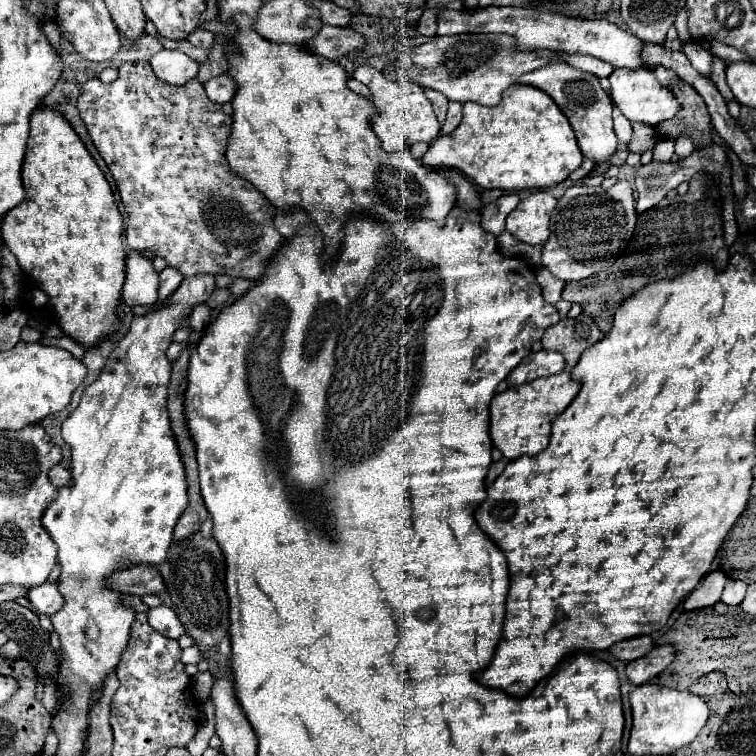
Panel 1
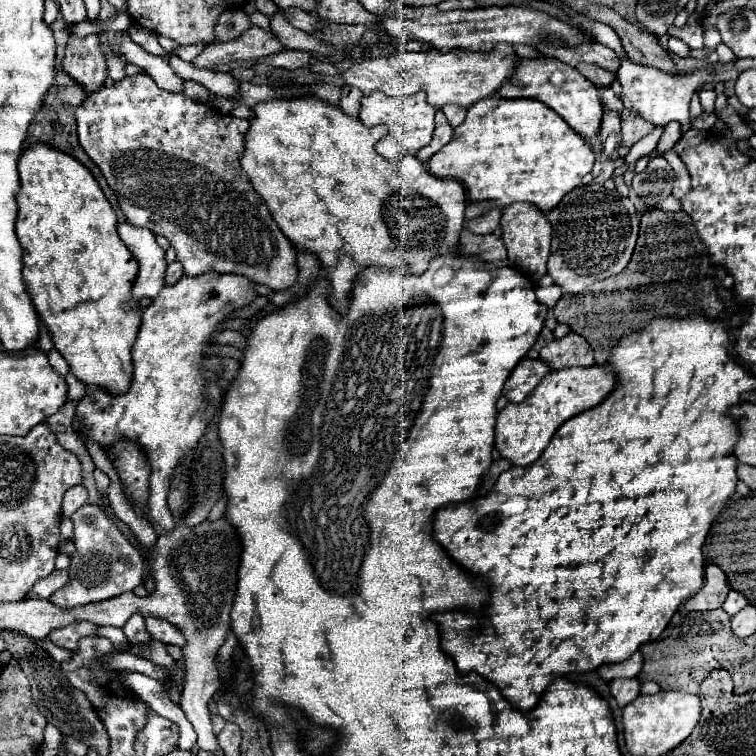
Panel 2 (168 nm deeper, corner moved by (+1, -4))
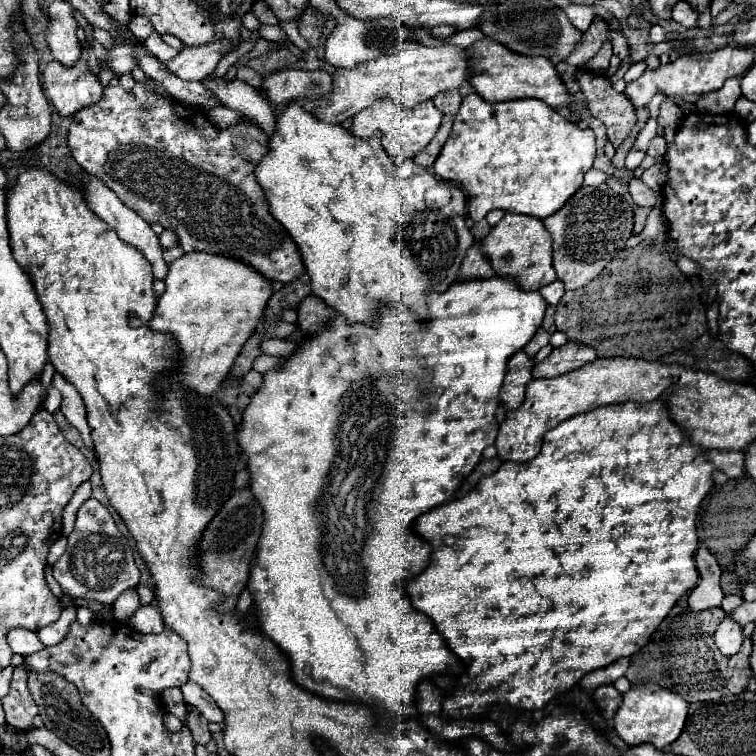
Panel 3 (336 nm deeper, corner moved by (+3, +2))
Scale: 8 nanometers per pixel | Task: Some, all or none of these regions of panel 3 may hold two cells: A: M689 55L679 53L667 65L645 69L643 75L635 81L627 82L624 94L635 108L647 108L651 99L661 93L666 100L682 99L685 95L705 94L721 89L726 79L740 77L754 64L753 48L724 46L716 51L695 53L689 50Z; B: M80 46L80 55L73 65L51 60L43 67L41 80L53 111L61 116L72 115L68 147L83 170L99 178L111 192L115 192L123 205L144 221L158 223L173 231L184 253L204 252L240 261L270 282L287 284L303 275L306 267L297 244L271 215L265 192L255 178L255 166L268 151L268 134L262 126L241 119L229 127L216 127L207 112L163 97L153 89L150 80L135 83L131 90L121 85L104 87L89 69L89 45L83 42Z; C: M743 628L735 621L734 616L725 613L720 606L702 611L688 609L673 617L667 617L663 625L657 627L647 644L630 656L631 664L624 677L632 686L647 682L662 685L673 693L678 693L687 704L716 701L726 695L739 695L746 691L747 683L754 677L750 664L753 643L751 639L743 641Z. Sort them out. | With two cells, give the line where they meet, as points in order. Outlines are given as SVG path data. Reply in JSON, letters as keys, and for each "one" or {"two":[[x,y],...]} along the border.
{"A":"one","B":{"two":[[104,87],[100,98],[96,102],[83,106],[72,115]]},"C":{"two":[[728,614],[714,631],[714,645],[728,656],[734,654],[743,641]]}}

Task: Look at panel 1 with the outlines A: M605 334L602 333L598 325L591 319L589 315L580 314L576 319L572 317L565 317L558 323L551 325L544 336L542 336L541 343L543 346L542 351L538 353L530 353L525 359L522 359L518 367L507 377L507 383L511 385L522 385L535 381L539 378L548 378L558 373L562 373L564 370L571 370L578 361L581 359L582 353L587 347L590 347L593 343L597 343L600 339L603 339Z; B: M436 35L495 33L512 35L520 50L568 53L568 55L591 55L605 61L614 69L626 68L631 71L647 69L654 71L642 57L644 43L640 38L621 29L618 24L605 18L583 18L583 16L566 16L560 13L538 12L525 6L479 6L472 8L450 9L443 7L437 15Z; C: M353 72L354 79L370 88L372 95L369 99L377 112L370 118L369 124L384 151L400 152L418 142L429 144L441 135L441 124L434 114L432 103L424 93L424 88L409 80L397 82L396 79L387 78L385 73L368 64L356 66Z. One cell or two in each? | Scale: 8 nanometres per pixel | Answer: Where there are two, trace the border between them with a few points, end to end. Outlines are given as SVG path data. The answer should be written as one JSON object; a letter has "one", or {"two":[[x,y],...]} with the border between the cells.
{"A":{"two":[[543,350],[559,352],[563,356],[568,368]]},"B":"one","C":"one"}

